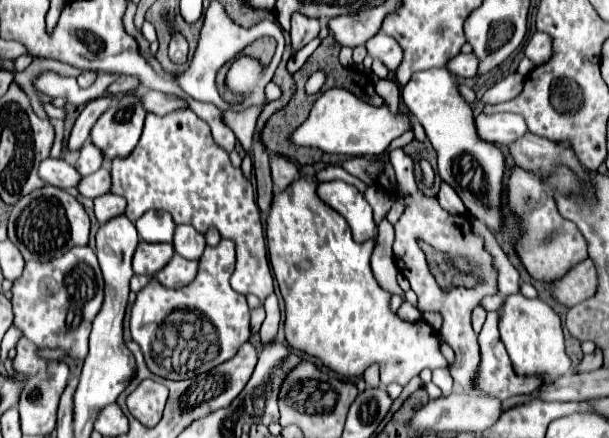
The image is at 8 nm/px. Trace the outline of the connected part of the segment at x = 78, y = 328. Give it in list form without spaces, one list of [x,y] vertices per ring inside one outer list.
[[[74,247],[52,261],[28,261],[24,273],[12,283],[14,327],[40,349],[62,347],[74,359],[88,353],[88,335],[92,319],[104,301],[104,279],[96,253],[86,247]]]

